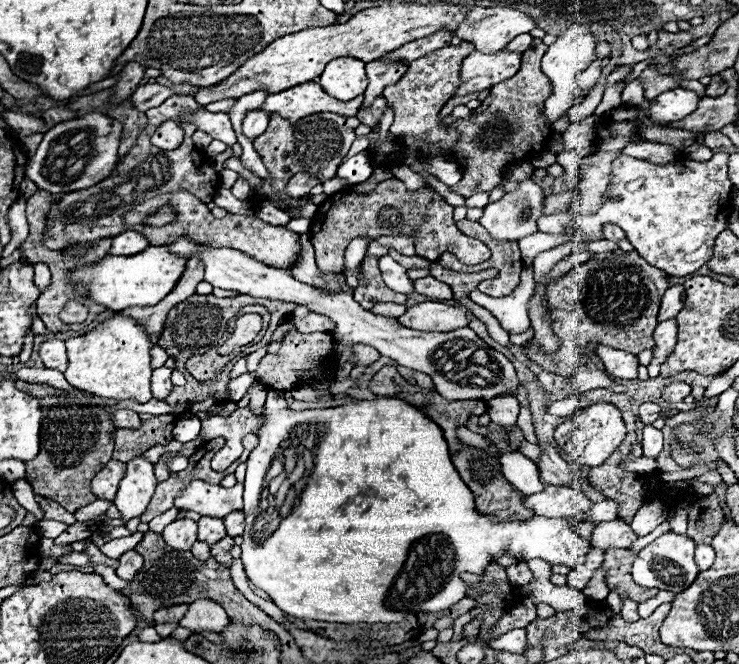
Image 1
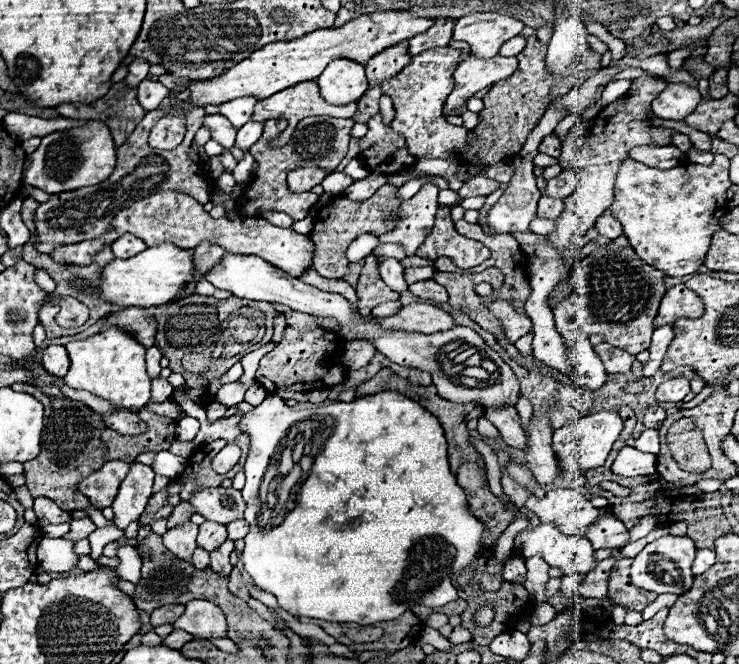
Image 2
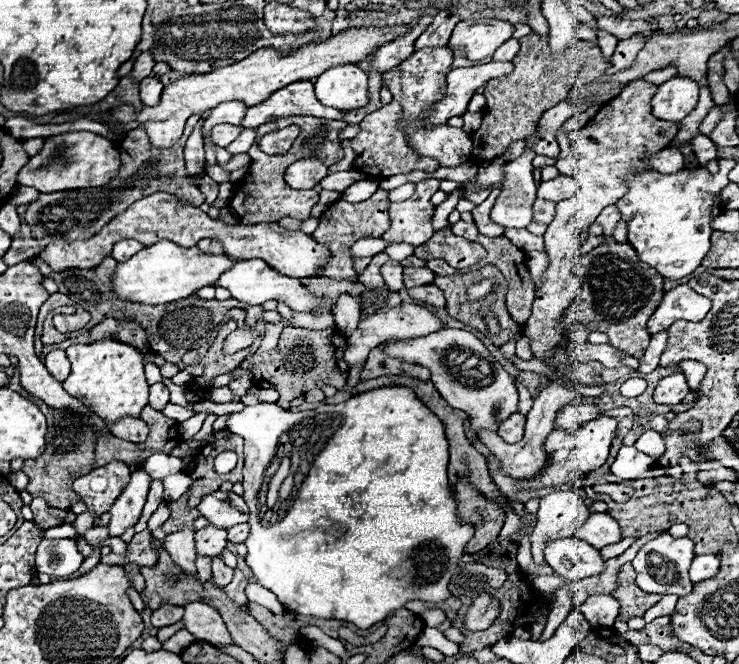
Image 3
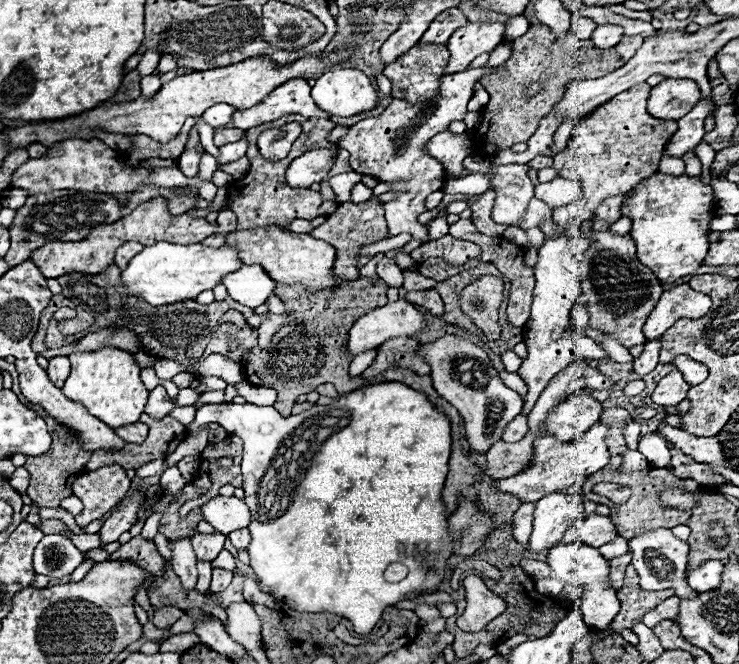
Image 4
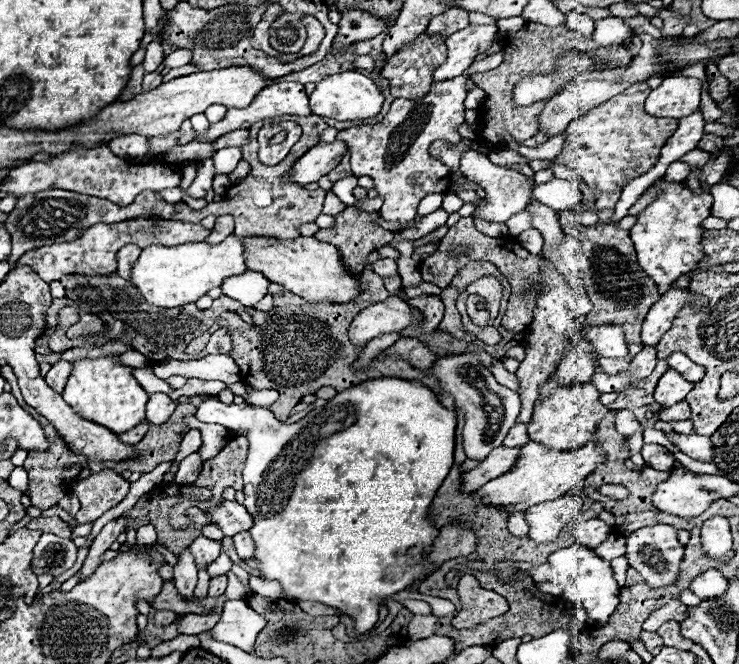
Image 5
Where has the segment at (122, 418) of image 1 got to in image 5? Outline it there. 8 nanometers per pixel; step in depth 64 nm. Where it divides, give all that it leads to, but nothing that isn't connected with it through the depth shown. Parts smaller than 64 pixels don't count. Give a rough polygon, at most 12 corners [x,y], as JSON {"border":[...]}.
{"border":[[138,424],[122,432],[120,440],[138,444],[148,432],[148,424]]}

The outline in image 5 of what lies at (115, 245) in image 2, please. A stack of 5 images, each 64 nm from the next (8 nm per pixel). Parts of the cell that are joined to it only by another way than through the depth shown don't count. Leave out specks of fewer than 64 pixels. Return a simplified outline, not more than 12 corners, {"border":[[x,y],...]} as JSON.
{"border":[[126,244],[116,254],[118,274],[130,278],[132,264],[140,256],[136,244]]}

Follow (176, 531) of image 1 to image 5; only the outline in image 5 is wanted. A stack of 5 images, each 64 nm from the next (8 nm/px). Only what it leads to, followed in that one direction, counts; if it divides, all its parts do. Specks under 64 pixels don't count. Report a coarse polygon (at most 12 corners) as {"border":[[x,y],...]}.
{"border":[[190,548],[178,554],[174,584],[182,596],[192,596],[198,580]]}

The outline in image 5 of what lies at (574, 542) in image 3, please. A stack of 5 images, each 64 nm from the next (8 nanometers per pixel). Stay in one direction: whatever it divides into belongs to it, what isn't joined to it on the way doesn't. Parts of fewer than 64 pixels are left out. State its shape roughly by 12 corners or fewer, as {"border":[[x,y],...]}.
{"border":[[582,544],[548,556],[576,590],[588,624],[604,626],[620,586],[610,562]]}

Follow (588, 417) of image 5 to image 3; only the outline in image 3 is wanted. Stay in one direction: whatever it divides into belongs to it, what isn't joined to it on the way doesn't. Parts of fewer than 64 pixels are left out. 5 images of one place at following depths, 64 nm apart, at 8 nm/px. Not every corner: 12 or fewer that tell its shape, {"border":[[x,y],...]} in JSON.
{"border":[[584,400],[562,408],[556,428],[574,430],[598,416],[596,404]]}

